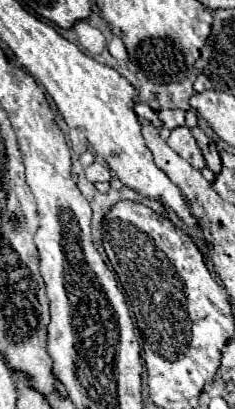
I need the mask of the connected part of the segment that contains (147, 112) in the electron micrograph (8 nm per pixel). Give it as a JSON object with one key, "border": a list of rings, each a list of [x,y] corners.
{"border":[[[139,103],[139,105],[135,105],[133,107],[135,109],[135,113],[141,117],[141,111],[143,111],[143,117],[151,123],[151,125],[155,125],[157,129],[161,129],[163,127],[163,123],[161,123],[161,119],[159,119],[159,115],[157,115],[157,111],[153,111],[149,105],[143,105],[143,103]]]}

